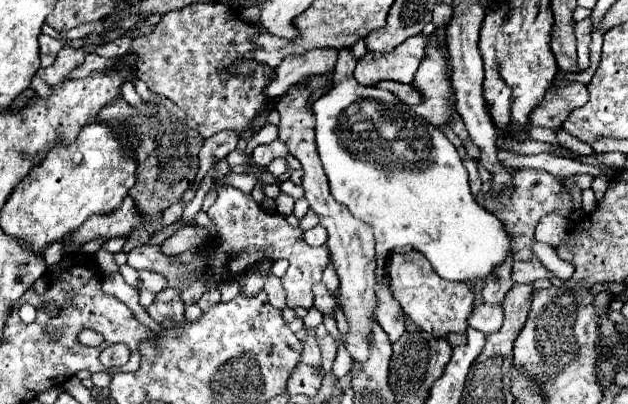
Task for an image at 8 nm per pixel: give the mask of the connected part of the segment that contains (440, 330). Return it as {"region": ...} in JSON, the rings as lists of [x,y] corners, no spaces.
{"region":[[[393,253],[389,259],[389,285],[393,297],[399,301],[405,315],[421,331],[427,331],[437,339],[445,339],[449,333],[465,335],[467,317],[473,311],[473,291],[469,289],[469,285],[441,279],[421,253]]]}

